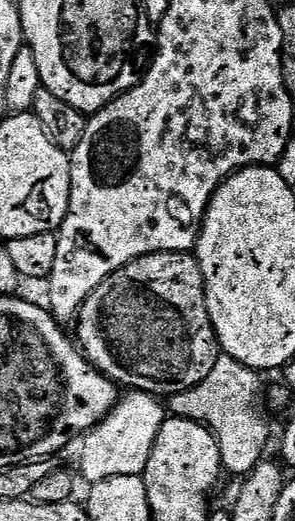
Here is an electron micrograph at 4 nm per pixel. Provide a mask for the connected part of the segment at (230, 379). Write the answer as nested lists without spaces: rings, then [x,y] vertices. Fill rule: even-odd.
[[[221,353],[216,361],[210,376],[202,380],[194,388],[190,388],[181,394],[173,394],[167,399],[166,410],[171,417],[185,418],[194,420],[198,424],[205,426],[209,432],[218,440],[218,452],[220,453],[220,464],[225,471],[239,476],[251,474],[259,462],[265,461],[268,450],[268,418],[264,415],[264,406],[266,407],[266,386],[260,383],[261,375],[252,370],[246,364],[234,360],[229,354]]]

